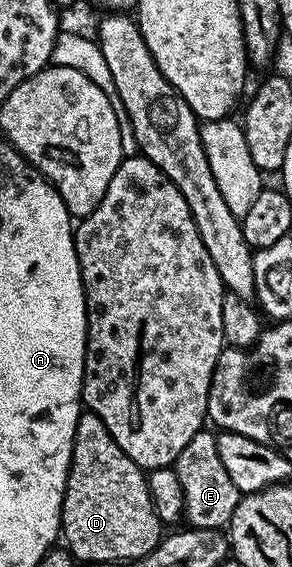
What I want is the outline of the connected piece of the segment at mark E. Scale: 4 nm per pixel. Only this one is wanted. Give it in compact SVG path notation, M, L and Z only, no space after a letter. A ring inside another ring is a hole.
M202 428L182 448L177 456L174 469L178 480L182 480L182 496L184 497L184 518L192 528L227 527L234 516L234 508L238 508L242 497L238 488L234 488L234 480L230 480L230 472L226 472L226 464L222 464L222 456L218 456L216 434L211 429Z

